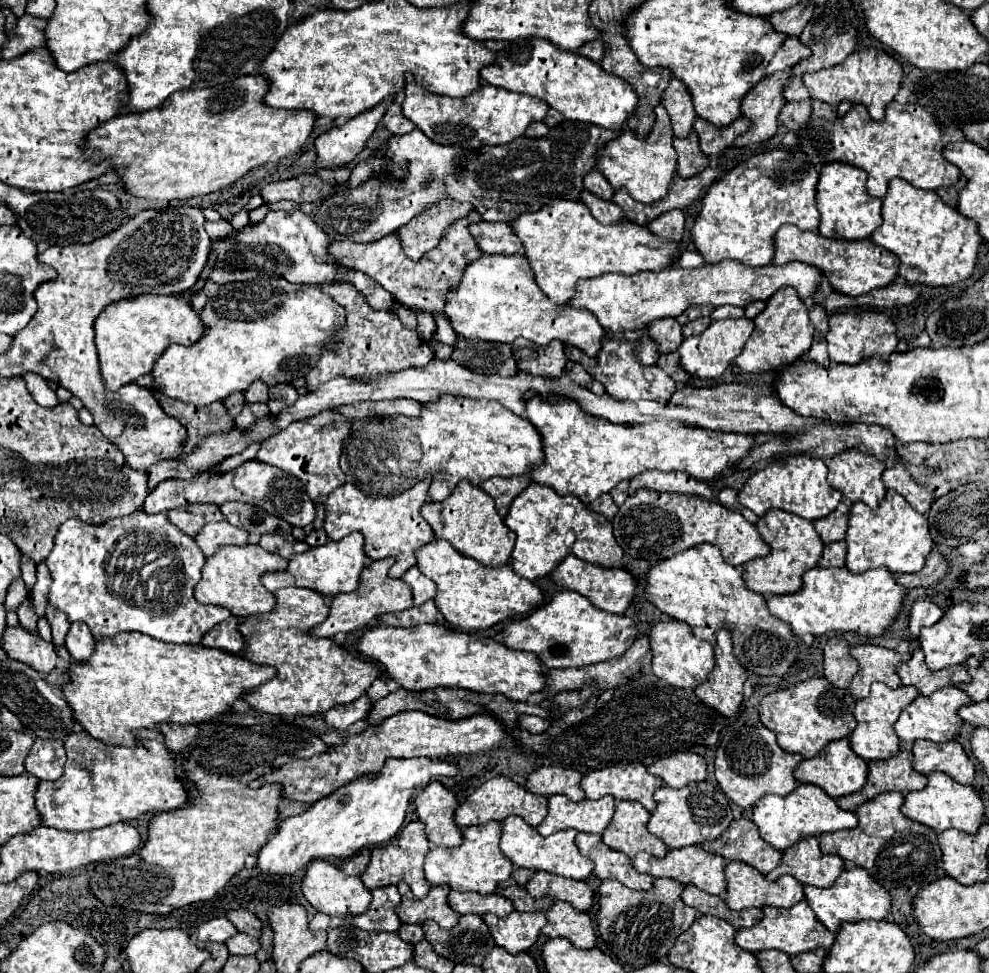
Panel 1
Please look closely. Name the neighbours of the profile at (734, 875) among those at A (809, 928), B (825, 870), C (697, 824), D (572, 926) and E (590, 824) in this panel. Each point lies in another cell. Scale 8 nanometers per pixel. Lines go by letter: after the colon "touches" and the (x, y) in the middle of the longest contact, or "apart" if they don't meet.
A: touches (782, 907)
B: touches (784, 874)
C: apart
D: apart
E: apart

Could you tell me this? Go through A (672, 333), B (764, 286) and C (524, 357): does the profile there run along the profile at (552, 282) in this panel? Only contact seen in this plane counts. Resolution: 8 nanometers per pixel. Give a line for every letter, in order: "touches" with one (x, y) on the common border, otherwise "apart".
A: apart
B: touches (618, 273)
C: apart

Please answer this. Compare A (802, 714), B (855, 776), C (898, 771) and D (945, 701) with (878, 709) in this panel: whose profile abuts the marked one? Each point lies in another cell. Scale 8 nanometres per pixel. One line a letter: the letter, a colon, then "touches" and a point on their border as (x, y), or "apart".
A: touches (853, 718)
B: touches (855, 752)
C: touches (885, 758)
D: touches (897, 719)

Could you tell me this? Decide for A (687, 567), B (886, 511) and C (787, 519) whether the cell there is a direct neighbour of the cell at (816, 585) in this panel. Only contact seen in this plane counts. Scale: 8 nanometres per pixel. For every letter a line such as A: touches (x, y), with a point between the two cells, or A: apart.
A: touches (780, 619)
B: touches (869, 569)
C: touches (791, 591)

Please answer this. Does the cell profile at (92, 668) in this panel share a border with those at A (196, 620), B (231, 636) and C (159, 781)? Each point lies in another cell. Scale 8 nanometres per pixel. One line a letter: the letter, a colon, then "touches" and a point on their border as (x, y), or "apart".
A: touches (149, 636)
B: touches (219, 649)
C: touches (117, 744)

